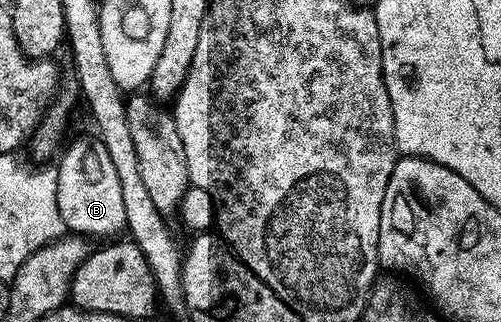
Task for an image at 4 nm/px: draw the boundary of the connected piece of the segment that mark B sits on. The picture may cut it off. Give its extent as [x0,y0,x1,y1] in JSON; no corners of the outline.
[56,137,126,239]

